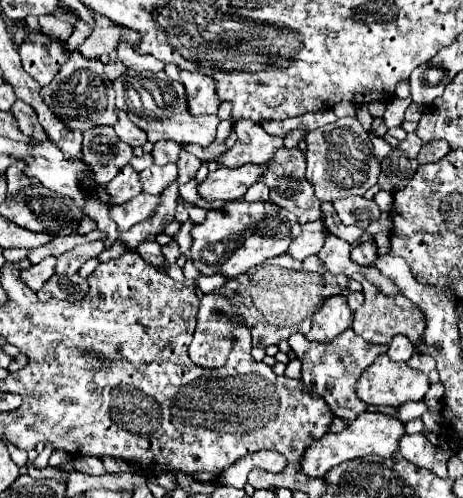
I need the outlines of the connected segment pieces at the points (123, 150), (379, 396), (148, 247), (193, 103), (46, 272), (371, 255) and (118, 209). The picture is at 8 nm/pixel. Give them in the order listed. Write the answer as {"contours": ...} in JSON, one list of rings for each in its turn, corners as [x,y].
{"contours":[[[[93,127],[83,133],[83,161],[91,167],[93,177],[97,181],[103,179],[103,183],[109,183],[121,171],[121,167],[125,167],[131,161],[131,157],[133,157],[133,147],[121,141],[113,127]]],[[[381,355],[375,359],[371,367],[363,371],[363,375],[357,381],[357,397],[367,405],[389,405],[399,407],[405,401],[421,401],[423,395],[429,389],[429,379],[417,369],[411,369],[407,363],[395,363],[387,355]]],[[[145,241],[137,247],[137,253],[147,259],[147,263],[155,265],[159,271],[165,271],[165,257],[161,253],[161,245],[155,241]]],[[[181,71],[179,81],[187,89],[187,103],[189,103],[189,111],[193,115],[217,113],[219,97],[215,93],[215,79],[201,75],[201,73]]],[[[45,257],[41,263],[33,265],[31,269],[23,269],[21,279],[27,287],[31,287],[33,291],[39,291],[43,283],[53,275],[55,275],[55,257]]],[[[371,241],[359,243],[353,251],[351,251],[351,259],[359,265],[373,265],[377,259],[377,247]]],[[[141,193],[141,195],[133,197],[127,203],[121,203],[121,205],[111,207],[109,215],[117,223],[119,231],[127,231],[135,223],[141,223],[143,219],[149,219],[155,213],[155,207],[157,205],[159,205],[159,197]]]]}

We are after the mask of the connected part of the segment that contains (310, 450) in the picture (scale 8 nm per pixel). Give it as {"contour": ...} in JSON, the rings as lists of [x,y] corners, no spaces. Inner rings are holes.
{"contour":[[[363,411],[363,415],[359,415],[355,421],[351,421],[345,431],[327,433],[321,439],[317,439],[315,443],[311,443],[311,447],[307,447],[307,451],[303,455],[301,465],[307,475],[323,477],[335,465],[349,461],[349,459],[357,459],[357,457],[365,457],[365,455],[391,457],[399,449],[399,439],[403,435],[405,435],[405,425],[399,419],[395,419],[391,415],[383,415],[383,413]]]}

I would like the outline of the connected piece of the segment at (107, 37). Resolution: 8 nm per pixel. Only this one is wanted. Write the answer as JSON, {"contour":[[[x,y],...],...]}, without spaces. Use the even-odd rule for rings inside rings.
{"contour":[[[111,25],[105,29],[95,27],[93,33],[85,39],[83,45],[79,45],[77,49],[85,55],[85,57],[101,57],[101,55],[111,55],[117,51],[123,31],[127,31],[127,27],[121,25]]]}

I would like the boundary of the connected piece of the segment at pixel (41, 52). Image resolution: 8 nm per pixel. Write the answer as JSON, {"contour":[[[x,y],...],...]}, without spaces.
{"contour":[[[29,31],[23,45],[19,47],[19,55],[23,69],[39,85],[49,85],[71,53],[65,49],[63,41],[53,39],[43,31]]]}

